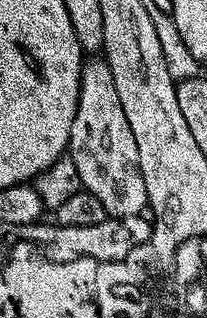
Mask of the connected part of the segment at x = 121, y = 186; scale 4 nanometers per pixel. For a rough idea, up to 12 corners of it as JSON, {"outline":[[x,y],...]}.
{"outline":[[103,57],[84,62],[67,151],[108,216],[143,215],[137,142]]}

